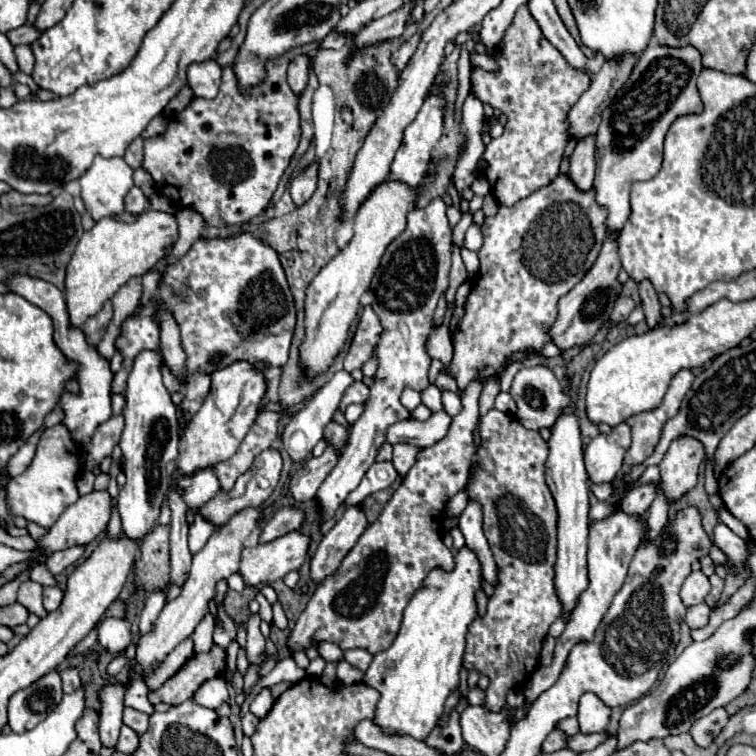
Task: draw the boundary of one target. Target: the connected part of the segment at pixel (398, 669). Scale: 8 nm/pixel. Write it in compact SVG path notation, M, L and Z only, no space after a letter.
M463 546L453 556L453 570L433 568L427 574L421 588L415 592L403 612L401 630L395 642L387 650L377 652L365 672L363 682L381 694L373 722L385 732L399 732L425 740L437 726L447 696L459 688L465 634L473 618L477 618L475 596L479 590L483 590L483 578L481 562L477 562L477 554L473 554L473 550Z

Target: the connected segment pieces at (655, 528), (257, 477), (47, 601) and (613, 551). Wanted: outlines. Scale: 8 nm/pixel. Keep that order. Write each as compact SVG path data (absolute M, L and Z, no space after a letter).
M657 486L657 496L647 512L647 538L655 540L657 532L667 524L667 516L669 516L669 502L665 492L661 490L661 486Z
M273 448L263 450L263 452L257 454L257 458L253 460L253 466L251 466L245 474L241 474L241 476L237 478L237 482L235 482L235 486L233 486L231 492L223 492L223 490L221 490L211 502L207 502L207 504L201 508L203 516L205 516L207 520L211 520L215 526L221 526L221 524L225 524L235 512L247 508L247 506L261 506L261 504L271 496L271 492L275 490L275 486L277 486L277 482L279 482L281 466L283 466L283 460L281 460L279 450L273 450Z
M43 588L43 606L47 612L53 612L61 606L63 600L63 590L59 588Z
M611 514L603 520L593 520L591 522L591 526L589 526L589 586L587 586L587 590L583 590L579 594L577 606L569 614L567 628L557 638L557 646L555 646L555 652L553 652L553 662L549 664L549 668L535 670L535 674L531 676L531 680L527 684L527 690L525 690L525 704L523 704L521 710L515 712L513 720L519 720L525 714L525 710L531 706L531 702L541 692L545 692L547 688L551 688L555 684L555 680L557 680L557 676L559 676L559 672L561 672L561 668L567 660L569 650L579 642L593 640L593 634L595 634L601 618L605 616L613 596L619 592L619 588L625 582L627 568L629 568L629 562L631 562L637 546L639 546L641 534L643 534L643 524L633 522L633 518L627 516L627 514Z

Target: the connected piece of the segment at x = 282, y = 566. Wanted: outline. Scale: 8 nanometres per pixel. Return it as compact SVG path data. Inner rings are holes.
M299 530L289 532L273 542L243 550L239 572L247 586L261 586L283 578L291 570L299 570L307 560L311 538Z

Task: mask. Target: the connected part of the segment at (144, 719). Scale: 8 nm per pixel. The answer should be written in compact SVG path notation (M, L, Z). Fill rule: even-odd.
M125 708L123 710L123 722L127 724L127 726L131 726L139 736L147 730L147 722L149 722L149 716L147 714L143 714L143 712L139 712L139 710L133 710L133 708Z

